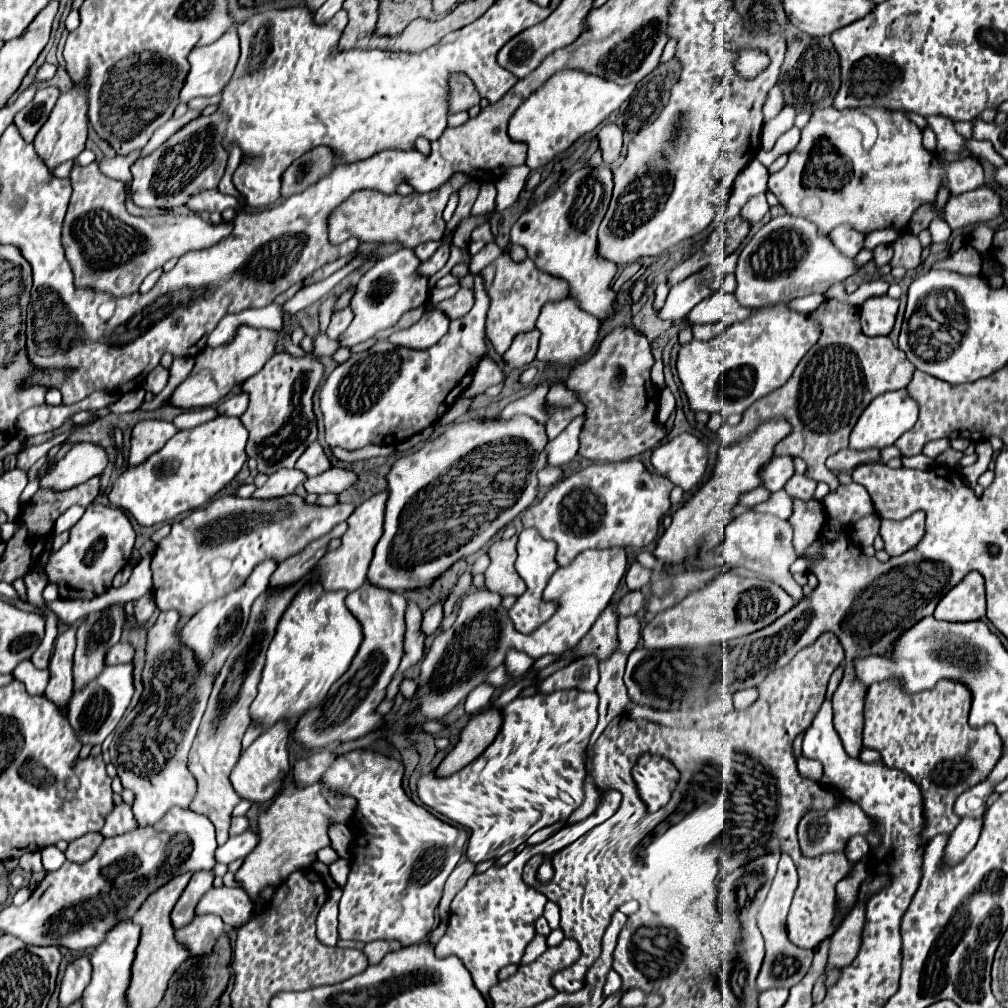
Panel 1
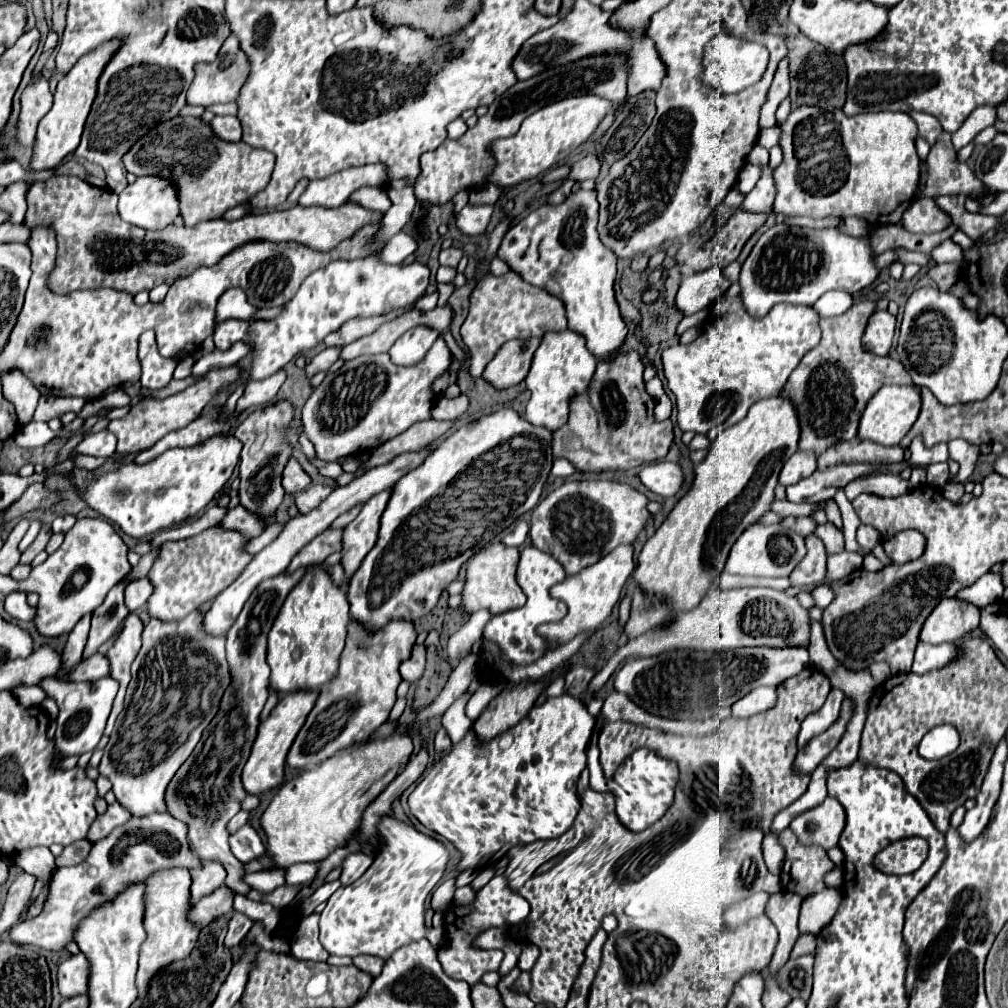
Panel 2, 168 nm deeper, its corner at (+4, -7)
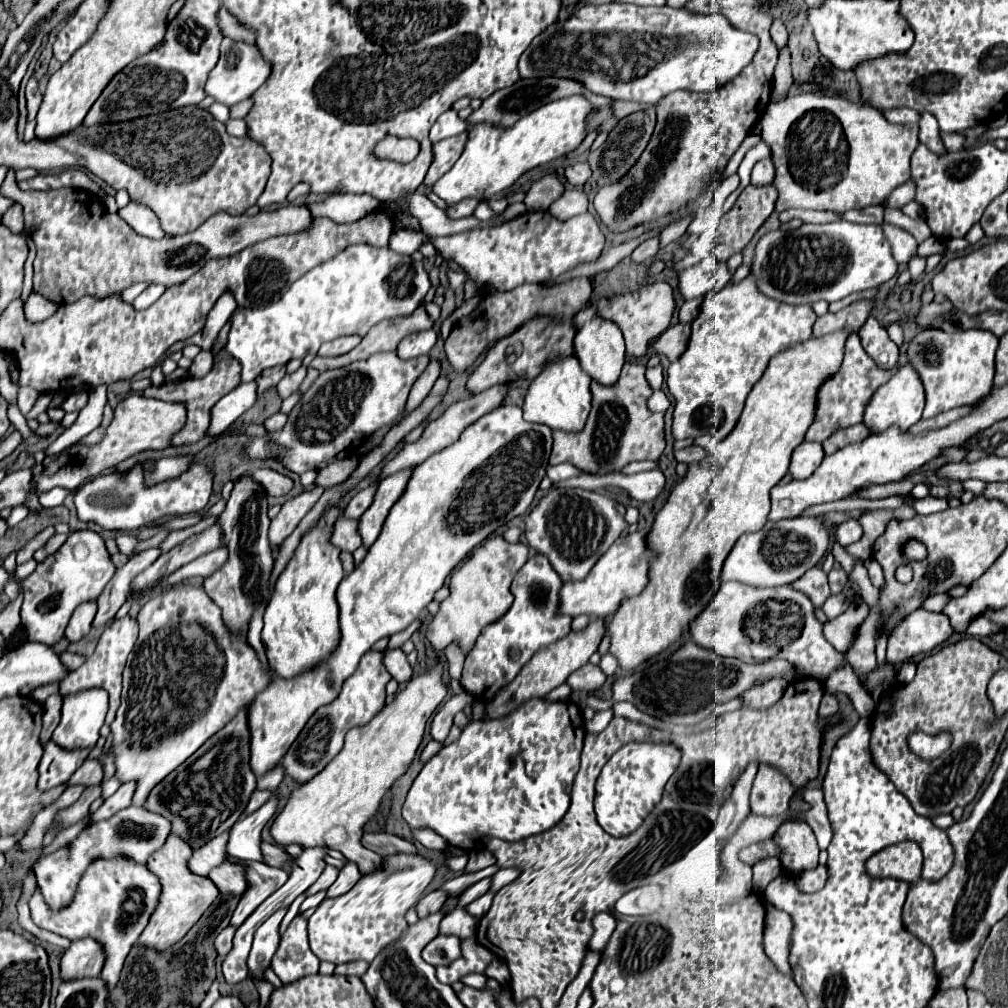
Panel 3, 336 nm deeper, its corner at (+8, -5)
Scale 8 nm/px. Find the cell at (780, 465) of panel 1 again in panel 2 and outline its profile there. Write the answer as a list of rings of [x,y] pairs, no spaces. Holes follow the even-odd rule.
[[[797,451],[783,465],[783,469],[779,473],[779,485],[789,487],[789,485],[813,475],[815,469],[817,469],[817,457],[811,451]]]

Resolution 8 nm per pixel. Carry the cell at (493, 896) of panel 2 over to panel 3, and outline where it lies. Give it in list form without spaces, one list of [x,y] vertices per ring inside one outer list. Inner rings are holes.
[[[467,938],[461,943],[462,953],[457,961],[447,967],[437,967],[437,979],[441,983],[455,983],[463,975],[483,973],[485,967],[493,961],[493,953],[480,945],[474,938]]]

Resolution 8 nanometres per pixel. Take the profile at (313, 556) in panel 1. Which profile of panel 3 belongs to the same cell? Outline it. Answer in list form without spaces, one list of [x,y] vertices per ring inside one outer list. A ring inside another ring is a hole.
[[[341,517],[341,521],[335,523],[335,531],[333,531],[331,543],[337,545],[343,551],[353,553],[361,545],[361,535],[357,533],[357,521]]]

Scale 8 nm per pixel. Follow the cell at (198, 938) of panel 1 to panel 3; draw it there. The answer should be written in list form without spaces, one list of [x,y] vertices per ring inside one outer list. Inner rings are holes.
[[[225,859],[219,867],[211,869],[209,879],[219,887],[221,893],[245,893],[247,881],[245,881],[245,865]]]

